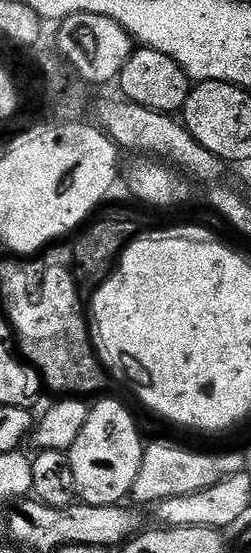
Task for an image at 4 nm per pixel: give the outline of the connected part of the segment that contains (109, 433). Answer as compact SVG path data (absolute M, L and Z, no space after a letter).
M98 398L90 406L87 425L83 425L83 433L75 437L75 445L67 452L77 486L76 498L93 507L116 507L130 498L146 449L132 413L119 400L105 398Z

